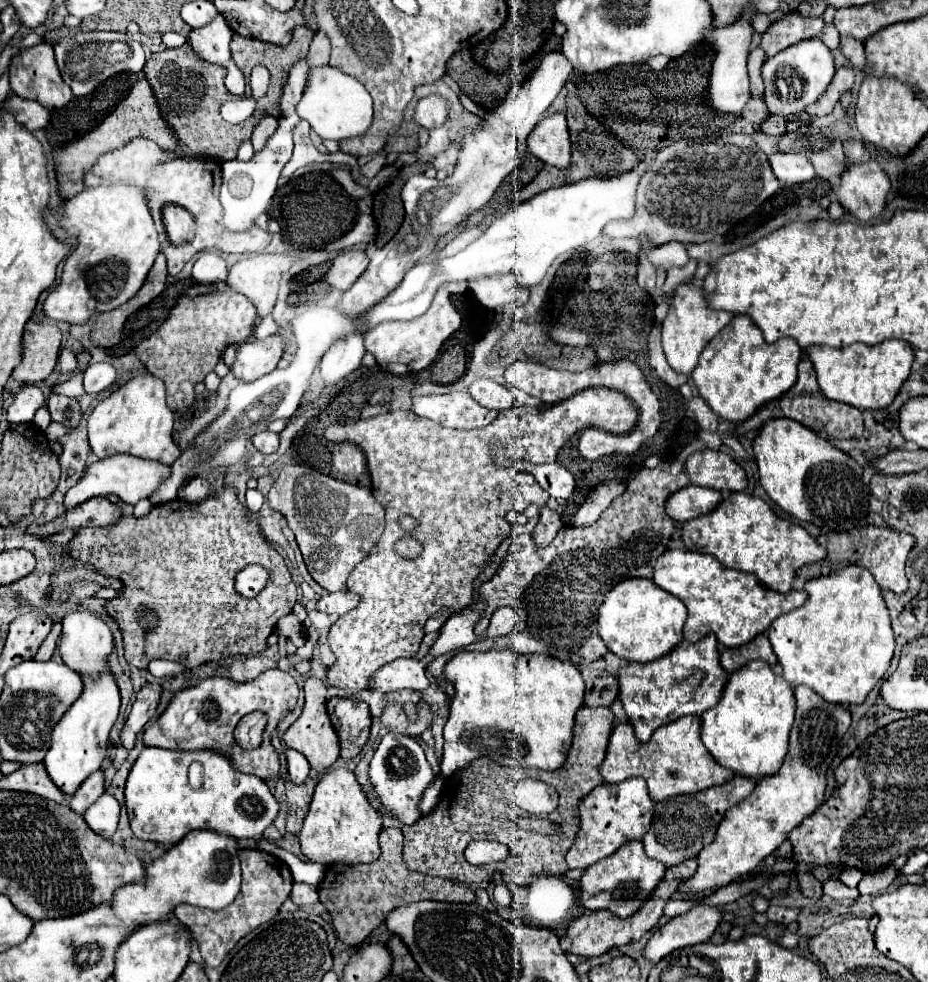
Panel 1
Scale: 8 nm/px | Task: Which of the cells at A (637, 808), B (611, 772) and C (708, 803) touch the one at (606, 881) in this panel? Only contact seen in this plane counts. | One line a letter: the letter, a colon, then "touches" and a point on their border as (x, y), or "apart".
A: touches (613, 853)
B: apart
C: touches (652, 858)

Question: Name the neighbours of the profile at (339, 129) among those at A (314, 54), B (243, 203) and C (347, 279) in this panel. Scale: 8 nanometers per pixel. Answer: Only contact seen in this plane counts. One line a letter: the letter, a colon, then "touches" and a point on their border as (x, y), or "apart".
A: touches (319, 67)
B: touches (301, 97)
C: apart

